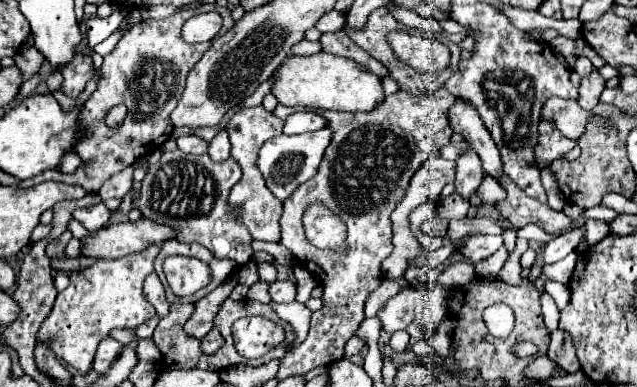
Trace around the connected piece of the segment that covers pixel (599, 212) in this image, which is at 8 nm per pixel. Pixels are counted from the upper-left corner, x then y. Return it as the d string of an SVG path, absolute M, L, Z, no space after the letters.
M599 205L590 209L586 209L584 213L578 217L578 219L574 220L574 223L584 224L588 218L601 219L610 222L617 216L618 213L616 213L613 209Z

